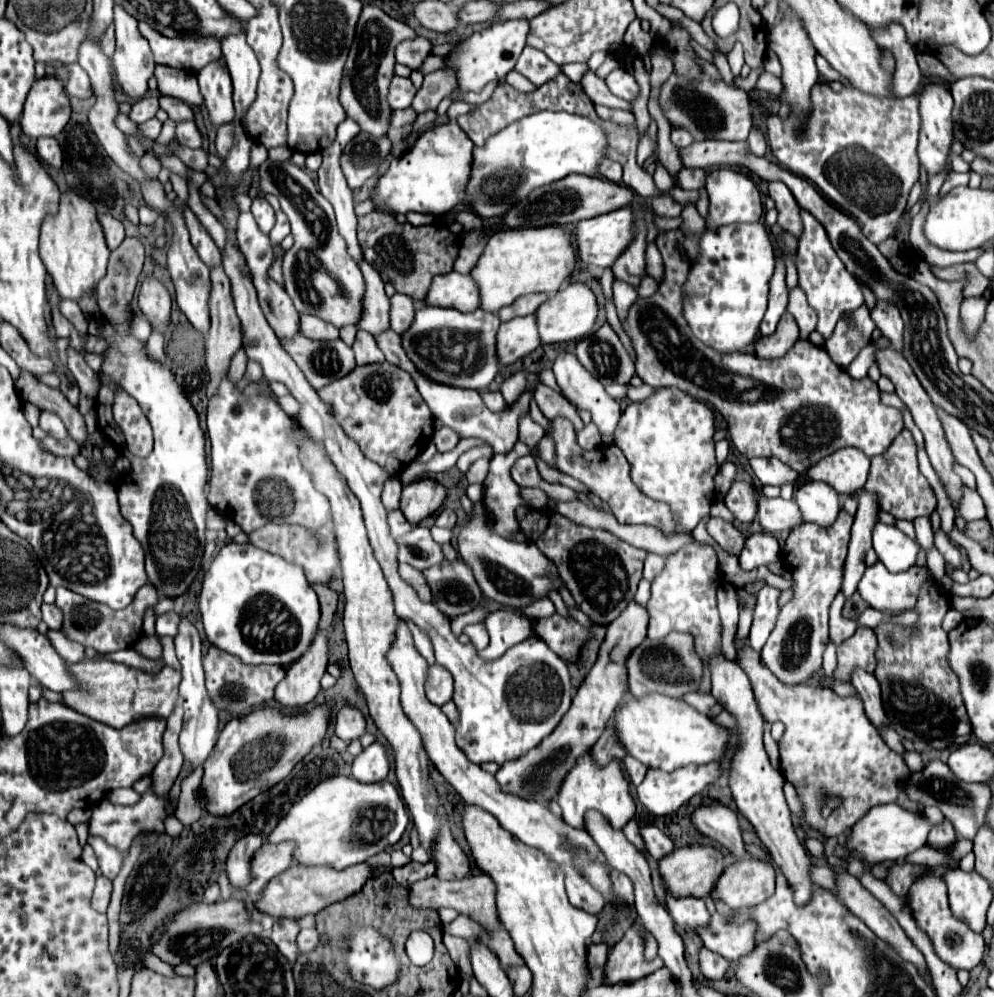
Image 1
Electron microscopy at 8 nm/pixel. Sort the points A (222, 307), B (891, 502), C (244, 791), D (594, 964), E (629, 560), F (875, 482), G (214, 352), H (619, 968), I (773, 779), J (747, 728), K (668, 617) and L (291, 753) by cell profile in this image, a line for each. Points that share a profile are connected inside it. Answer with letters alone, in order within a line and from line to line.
A G
B F
C L
D
E
H
I J
K

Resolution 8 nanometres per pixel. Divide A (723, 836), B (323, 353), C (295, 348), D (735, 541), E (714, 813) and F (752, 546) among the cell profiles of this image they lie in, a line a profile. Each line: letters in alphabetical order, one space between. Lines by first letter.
A E
B C
D
F

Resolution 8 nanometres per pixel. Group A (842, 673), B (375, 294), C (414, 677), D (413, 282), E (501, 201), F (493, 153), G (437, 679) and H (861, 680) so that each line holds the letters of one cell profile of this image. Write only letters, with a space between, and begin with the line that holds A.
A
B
C
D
E F
G
H

